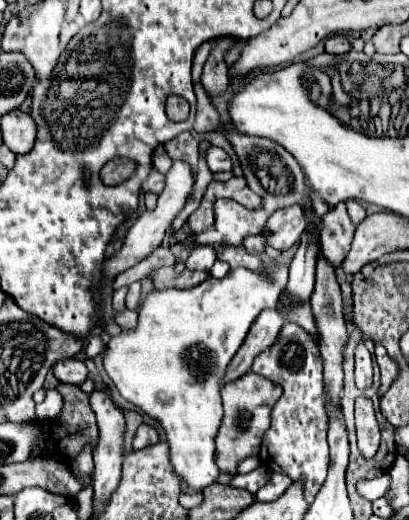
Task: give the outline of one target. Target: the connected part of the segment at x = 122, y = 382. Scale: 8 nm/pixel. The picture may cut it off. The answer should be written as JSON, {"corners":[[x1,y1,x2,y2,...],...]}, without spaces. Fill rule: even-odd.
{"corners":[[271,264,263,272,249,268,235,268,225,278,211,278,203,284,187,290,169,288,163,292,151,292,141,308,137,328,131,332,121,332,113,336,105,350,105,370,115,382,121,396,135,404,141,412,157,418,167,434,171,446,171,466,175,474,195,492,203,490,209,484,215,484,219,478,219,466,215,462,215,434,221,424,221,378,245,340,253,320,263,310,273,310,279,302,279,296,289,280,287,264]]}

